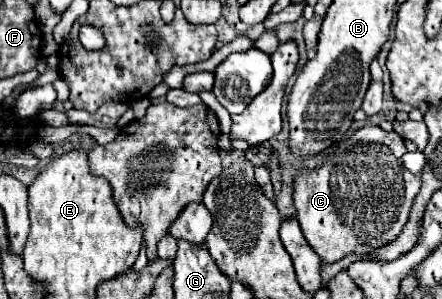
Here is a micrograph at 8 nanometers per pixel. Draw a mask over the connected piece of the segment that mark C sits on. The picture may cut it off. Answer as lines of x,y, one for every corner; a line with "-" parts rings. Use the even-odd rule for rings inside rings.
365,125
363,129
355,131
351,137
345,137
335,151
329,151
327,161
313,173
301,173
295,181
295,207
297,207
297,221
303,231
303,237
313,247
313,251
325,261
335,263
349,253
363,255
371,253
391,241
403,231
409,211
413,205
415,195
421,187
421,177
409,173
403,167
403,153
407,153
401,135
387,133
377,125
-
373,169
373,183
367,183
367,175

